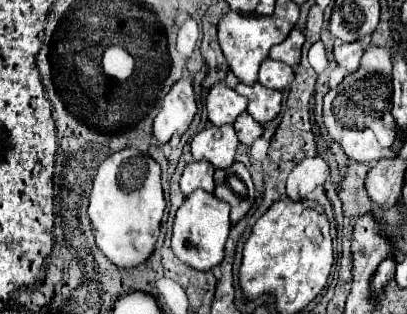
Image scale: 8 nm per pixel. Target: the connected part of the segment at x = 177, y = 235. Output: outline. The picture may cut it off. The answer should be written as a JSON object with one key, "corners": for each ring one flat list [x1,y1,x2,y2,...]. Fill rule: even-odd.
{"corners":[[196,189,190,197,186,197,180,209,176,211,174,225,172,225,170,247,174,255,198,271,210,271,216,265,220,265,226,255,226,239,232,227,228,211,230,205,226,205,226,201,214,197,212,193,206,193,204,189]]}

